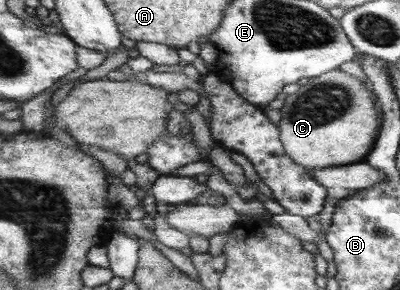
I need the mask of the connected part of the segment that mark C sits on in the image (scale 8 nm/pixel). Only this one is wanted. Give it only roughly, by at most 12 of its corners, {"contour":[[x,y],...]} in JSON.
{"contour":[[336,69],[281,108],[282,140],[306,169],[364,163],[376,94]]}

